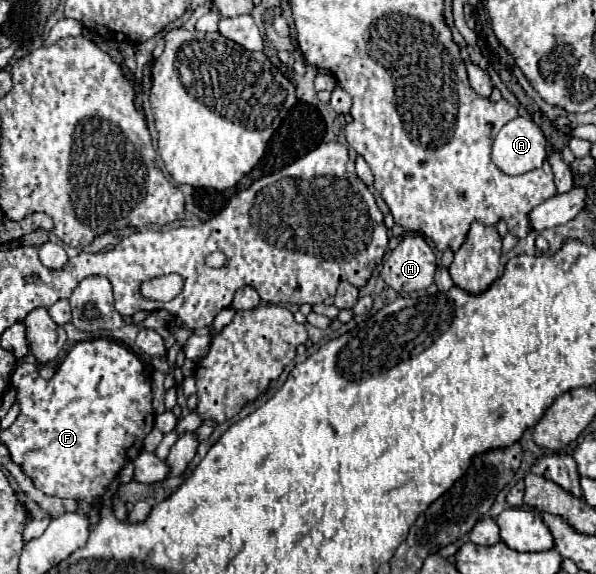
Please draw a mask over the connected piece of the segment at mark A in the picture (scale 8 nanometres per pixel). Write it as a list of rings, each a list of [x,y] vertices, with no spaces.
[[[515,118],[495,136],[491,156],[505,174],[525,174],[547,158],[547,140],[531,118]]]

